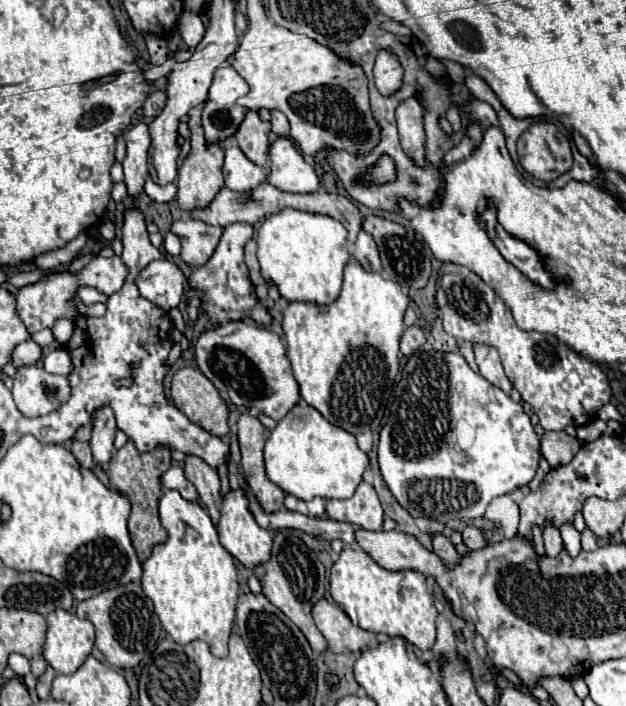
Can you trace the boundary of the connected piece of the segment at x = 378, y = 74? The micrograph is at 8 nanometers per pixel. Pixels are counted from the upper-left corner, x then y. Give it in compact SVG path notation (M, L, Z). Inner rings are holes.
M384 51L378 53L374 65L374 83L384 95L394 93L394 65L400 63L396 61L396 57L392 57L392 53L384 53Z

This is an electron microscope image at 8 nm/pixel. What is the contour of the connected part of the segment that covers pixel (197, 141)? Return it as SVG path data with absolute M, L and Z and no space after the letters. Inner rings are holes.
M196 105L188 111L188 127L192 131L192 149L190 155L184 159L184 163L178 169L178 205L182 211L194 211L194 209L204 209L206 205L212 203L212 199L218 195L218 191L224 187L224 175L222 175L222 165L224 165L224 151L218 145L206 147L204 141L204 131L200 129L200 109L202 105Z

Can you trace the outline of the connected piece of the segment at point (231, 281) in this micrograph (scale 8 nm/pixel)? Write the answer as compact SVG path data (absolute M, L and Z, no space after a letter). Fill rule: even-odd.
M234 223L226 227L218 247L214 249L214 255L210 257L210 261L204 263L202 267L198 267L188 277L190 287L204 295L200 307L208 315L212 325L222 325L228 321L242 321L242 319L252 319L252 321L262 323L262 325L272 323L272 315L270 315L266 303L262 303L256 297L254 285L248 277L248 269L244 265L244 243L252 235L254 235L254 228L247 223Z

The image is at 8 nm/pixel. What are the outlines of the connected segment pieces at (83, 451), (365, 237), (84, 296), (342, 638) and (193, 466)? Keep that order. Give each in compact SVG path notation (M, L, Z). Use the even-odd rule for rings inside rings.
M74 441L72 443L72 455L76 457L76 461L86 467L86 469L94 469L94 461L92 461L92 451L90 451L90 445L88 443L82 443L82 441Z
M364 229L360 231L360 237L358 237L358 241L356 241L354 259L360 261L366 269L376 269L376 271L380 271L380 255L378 255L378 247L376 247L372 235L366 233Z
M84 285L76 289L76 295L78 295L86 305L94 305L94 303L98 303L98 301L102 301L102 303L108 301L108 297L106 297L102 291L98 291L98 289L94 289L94 287L84 287Z
M320 599L312 605L312 617L332 653L350 653L378 645L376 635L352 625L350 617L336 603Z
M186 457L184 461L184 473L188 481L196 487L202 505L214 515L220 509L222 495L220 495L220 479L216 469L212 469L208 463L200 461L198 457Z

